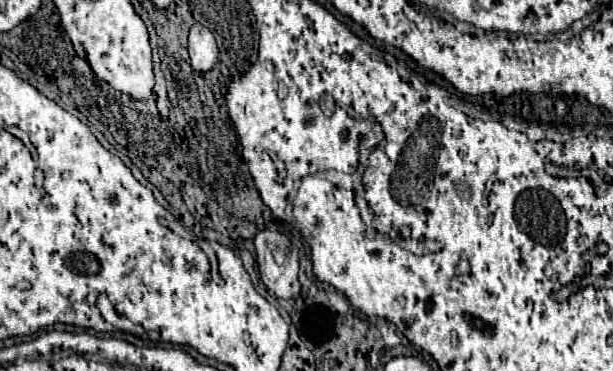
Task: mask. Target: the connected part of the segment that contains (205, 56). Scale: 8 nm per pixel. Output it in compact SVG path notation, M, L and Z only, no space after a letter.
M200 23L189 30L188 51L194 70L210 70L219 58L214 34Z

